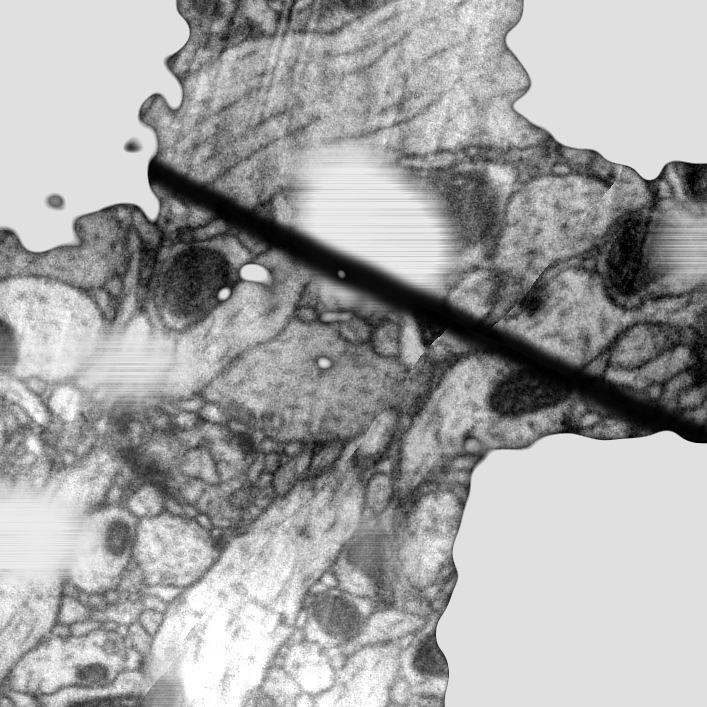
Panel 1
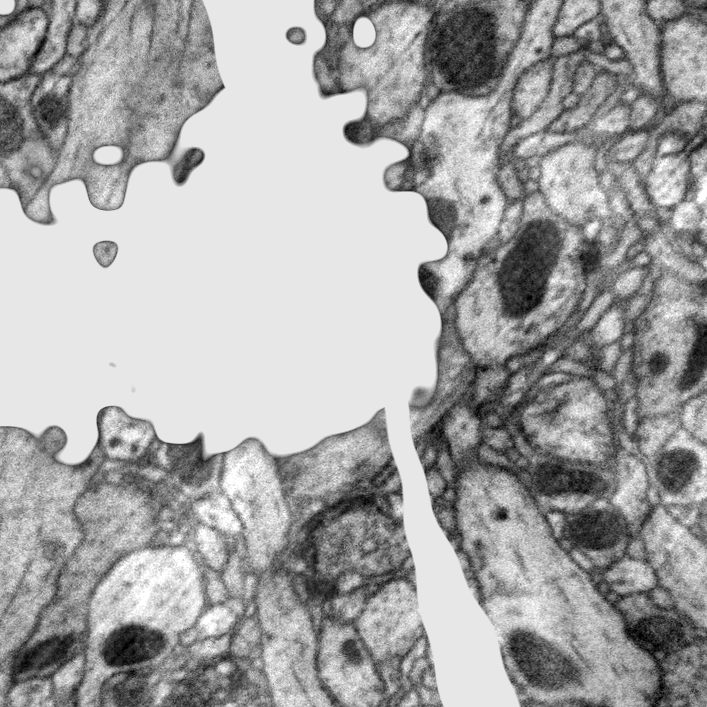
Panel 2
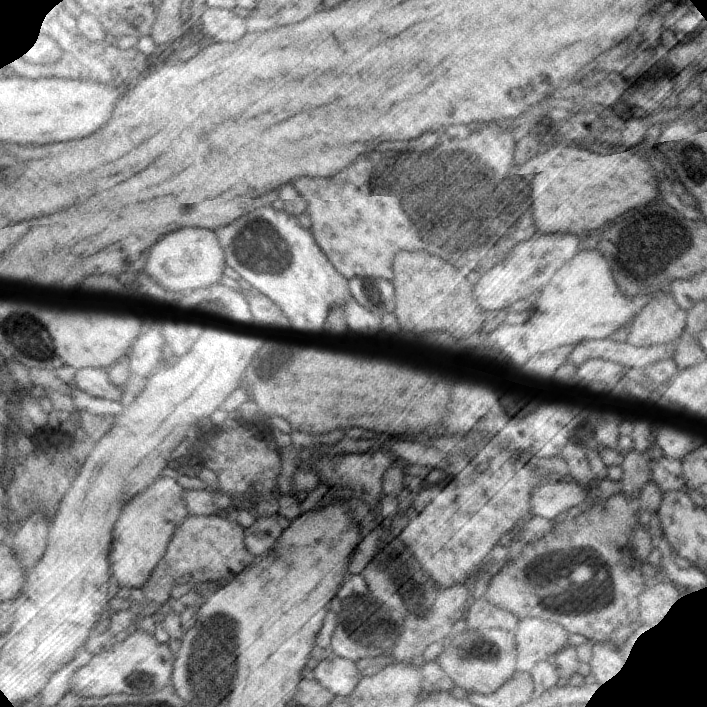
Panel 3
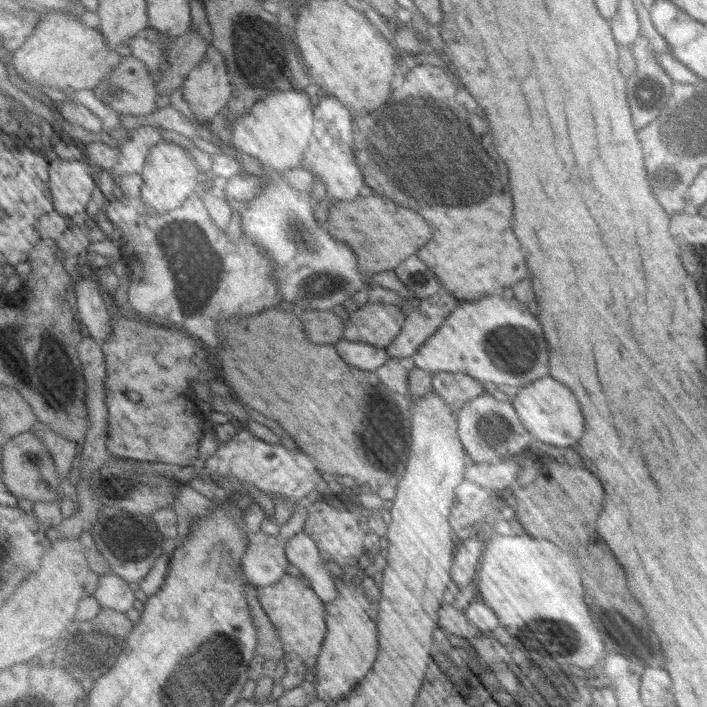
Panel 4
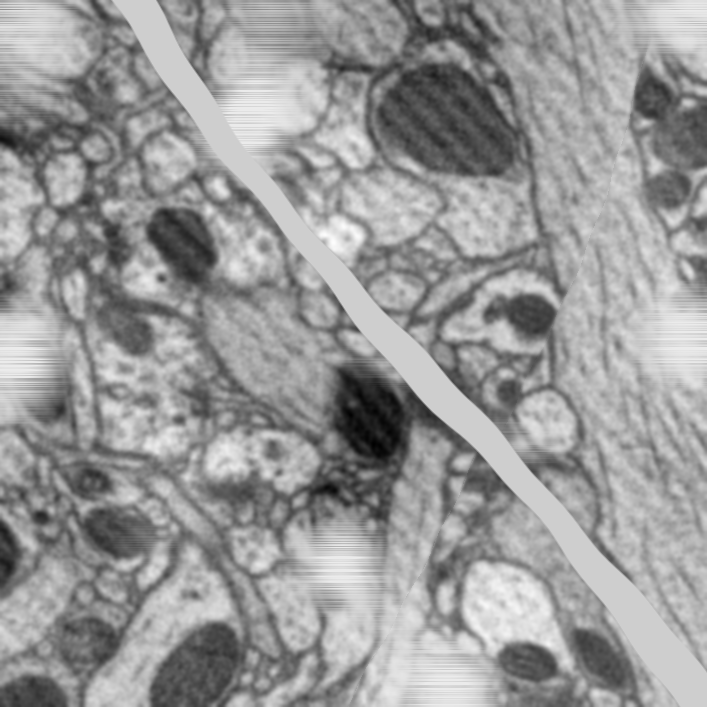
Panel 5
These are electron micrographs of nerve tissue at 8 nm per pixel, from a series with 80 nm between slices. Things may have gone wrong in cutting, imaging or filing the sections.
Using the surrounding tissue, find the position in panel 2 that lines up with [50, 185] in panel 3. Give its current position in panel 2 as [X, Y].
[6, 454]

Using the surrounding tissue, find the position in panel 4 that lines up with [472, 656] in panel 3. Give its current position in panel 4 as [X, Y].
[41, 477]

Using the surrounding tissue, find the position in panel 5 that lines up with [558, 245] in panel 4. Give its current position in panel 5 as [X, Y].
[577, 218]

